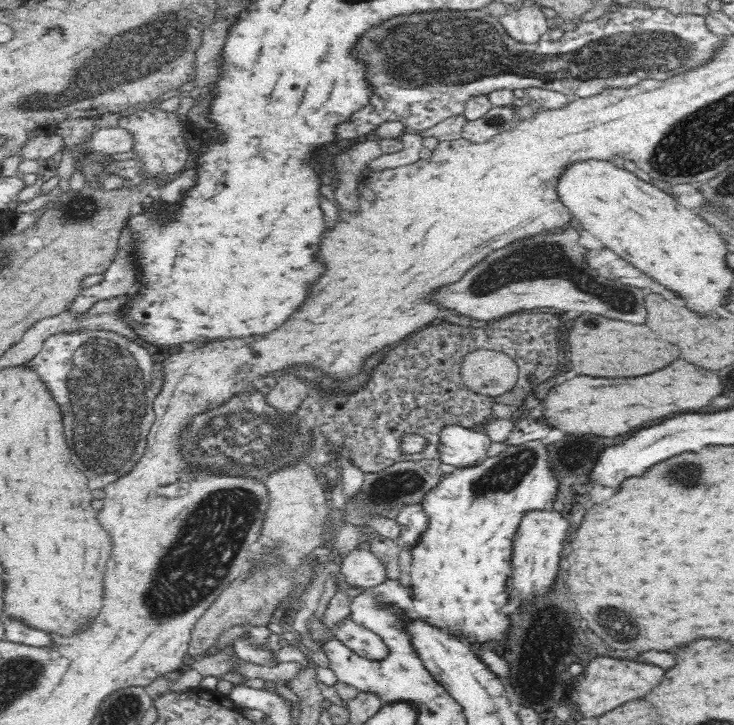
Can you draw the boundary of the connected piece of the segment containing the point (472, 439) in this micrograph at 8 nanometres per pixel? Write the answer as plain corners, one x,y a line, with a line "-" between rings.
458,426
443,428
439,442
439,458
446,466
470,468
488,458
490,439
485,433

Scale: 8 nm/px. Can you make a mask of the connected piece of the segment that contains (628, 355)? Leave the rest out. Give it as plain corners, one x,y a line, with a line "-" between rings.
579,313
570,330
570,366
578,376
596,378
636,378
656,372
676,358
680,348
658,340
646,324
630,324
622,320
608,320
598,314

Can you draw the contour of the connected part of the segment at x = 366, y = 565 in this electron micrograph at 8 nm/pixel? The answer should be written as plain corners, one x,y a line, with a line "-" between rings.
352,550
340,565
338,586
350,591
361,591
386,580
382,563
368,550

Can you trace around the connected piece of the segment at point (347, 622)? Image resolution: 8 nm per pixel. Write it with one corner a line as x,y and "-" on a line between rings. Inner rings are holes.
349,617
344,618
340,624
336,624
331,632
332,636
340,639
343,644
360,656
380,660
388,653
388,648
380,636
352,622

